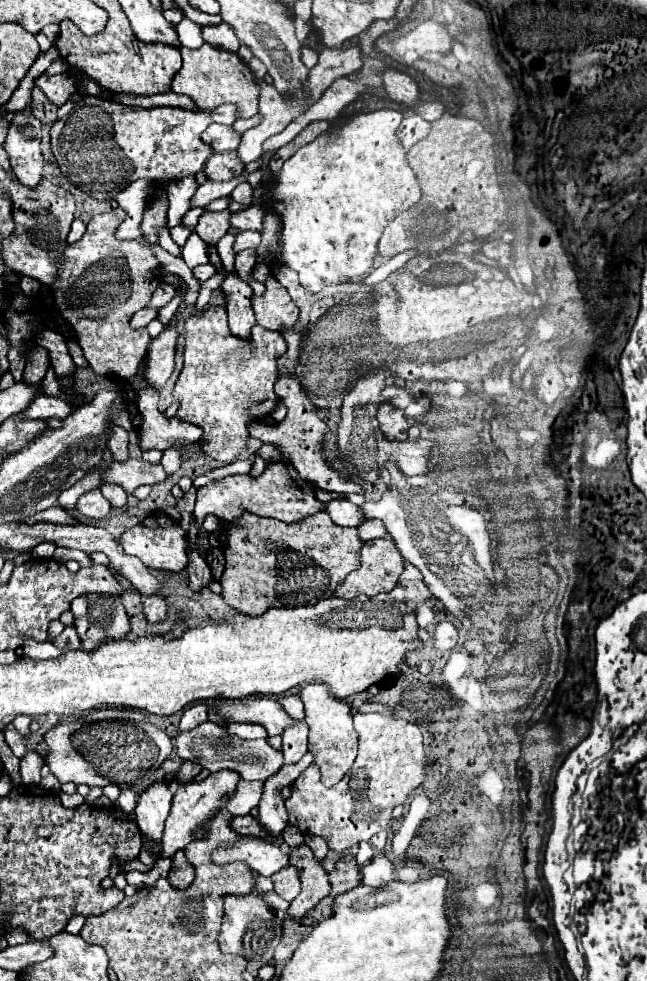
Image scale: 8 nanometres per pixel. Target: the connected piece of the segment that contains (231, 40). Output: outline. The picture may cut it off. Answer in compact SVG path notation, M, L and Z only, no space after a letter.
M224 21L220 25L202 27L202 37L206 43L210 43L214 47L222 47L222 49L230 49L230 51L236 51L240 47L240 41L238 41L234 29L228 27Z

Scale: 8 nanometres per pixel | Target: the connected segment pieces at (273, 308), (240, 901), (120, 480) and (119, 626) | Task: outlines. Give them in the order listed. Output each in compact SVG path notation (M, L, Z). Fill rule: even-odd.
M270 275L264 281L264 285L266 285L264 295L252 297L252 307L258 325L276 331L282 327L294 327L294 323L298 321L298 307L294 305L286 289L274 275Z
M226 895L224 897L224 921L222 921L222 931L218 935L218 945L222 953L232 953L232 955L242 955L248 961L260 961L262 965L272 961L274 949L280 943L282 937L282 927L274 915L274 911L270 911L262 897L258 895L244 895L244 897L236 897L236 895Z
M128 459L126 463L112 461L102 477L104 483L118 483L126 493L132 493L140 485L158 485L166 479L168 475L160 463L148 463L144 459Z
M80 595L72 601L70 611L82 641L82 651L94 651L102 641L122 639L130 633L130 623L120 597Z

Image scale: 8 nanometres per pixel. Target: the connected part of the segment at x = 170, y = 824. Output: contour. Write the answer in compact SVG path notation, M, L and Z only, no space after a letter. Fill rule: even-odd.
M218 771L210 773L200 783L184 783L178 785L172 801L172 811L166 821L164 837L162 837L162 857L172 857L176 851L184 849L194 839L204 839L208 835L208 821L216 815L218 809L226 807L226 797L236 791L240 775L236 771Z

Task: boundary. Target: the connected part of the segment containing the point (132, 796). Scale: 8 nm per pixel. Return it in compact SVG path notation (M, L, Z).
M126 789L126 791L122 791L122 793L120 793L120 797L118 797L116 805L118 805L124 813L132 813L132 811L134 811L136 801L138 801L138 795L136 795L132 789Z

